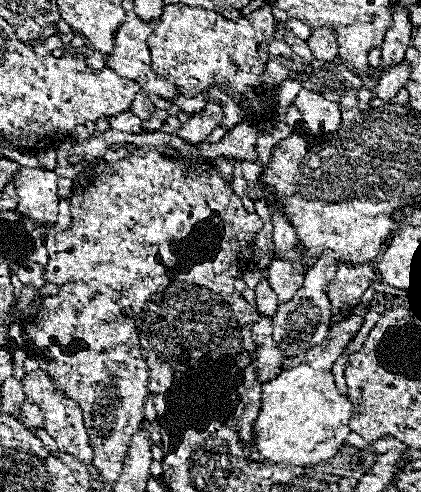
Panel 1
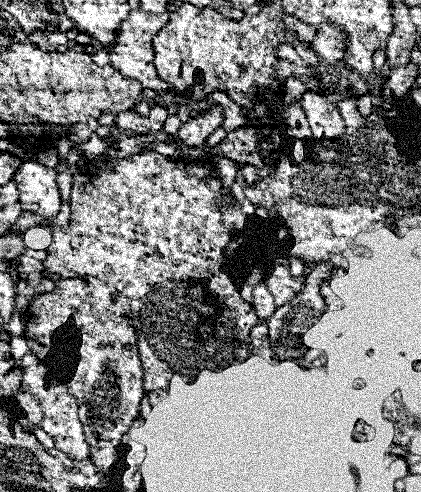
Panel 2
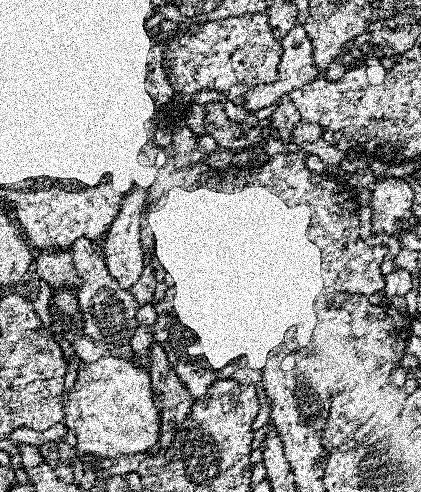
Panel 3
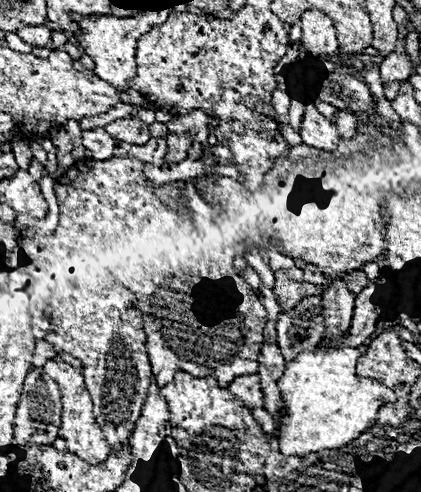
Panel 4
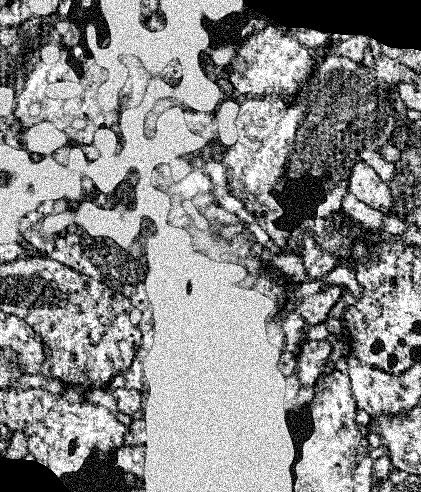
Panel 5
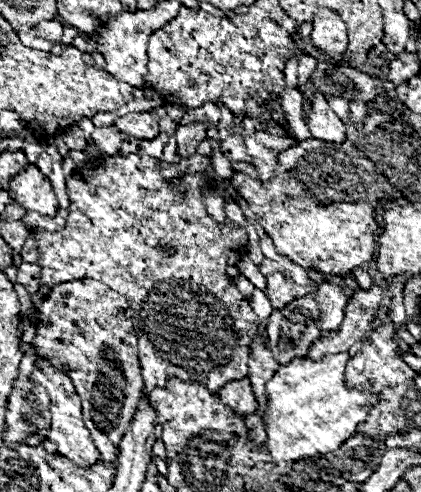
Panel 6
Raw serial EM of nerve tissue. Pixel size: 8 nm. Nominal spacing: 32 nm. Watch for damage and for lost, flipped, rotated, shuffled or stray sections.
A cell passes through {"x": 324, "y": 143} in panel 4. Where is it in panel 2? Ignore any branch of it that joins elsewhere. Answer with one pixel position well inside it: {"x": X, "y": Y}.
{"x": 326, "y": 121}

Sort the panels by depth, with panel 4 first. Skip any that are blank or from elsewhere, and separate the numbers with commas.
4, 6, 5, 2, 1, 3

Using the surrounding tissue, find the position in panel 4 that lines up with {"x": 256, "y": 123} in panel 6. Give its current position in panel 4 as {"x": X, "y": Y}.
{"x": 246, "y": 127}

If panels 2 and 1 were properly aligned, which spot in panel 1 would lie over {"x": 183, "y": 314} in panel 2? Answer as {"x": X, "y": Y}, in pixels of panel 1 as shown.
{"x": 185, "y": 315}

